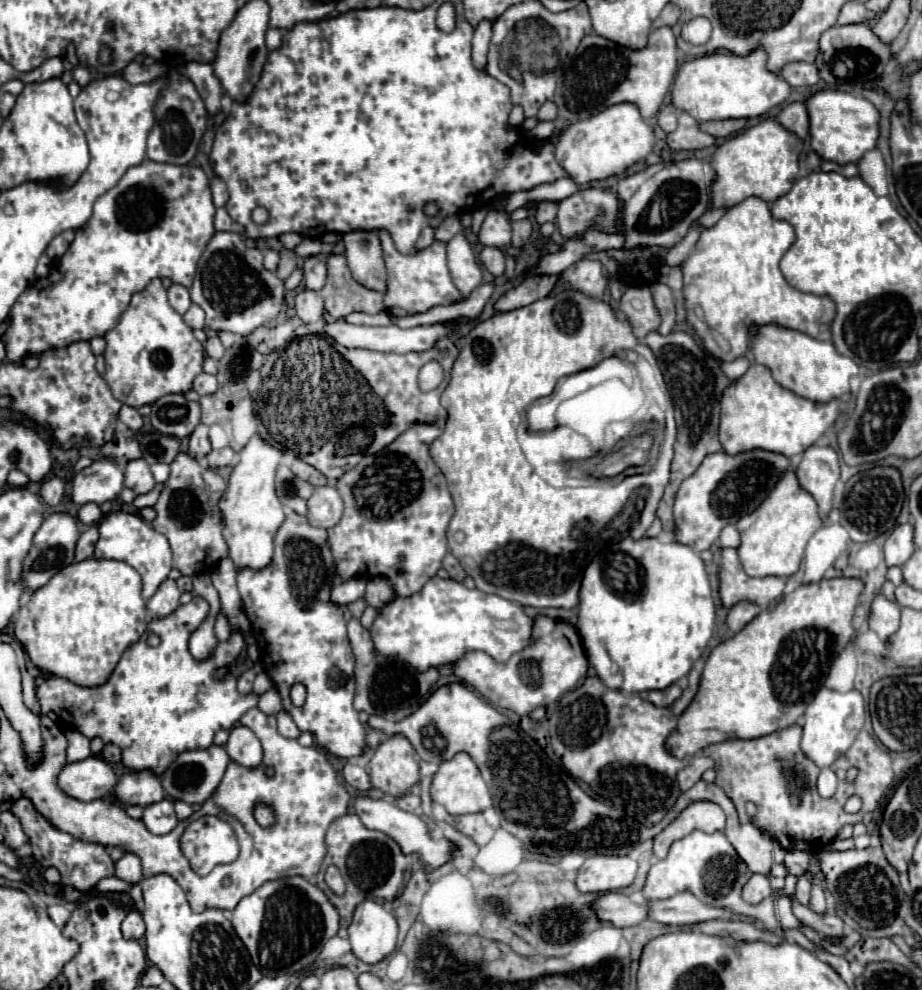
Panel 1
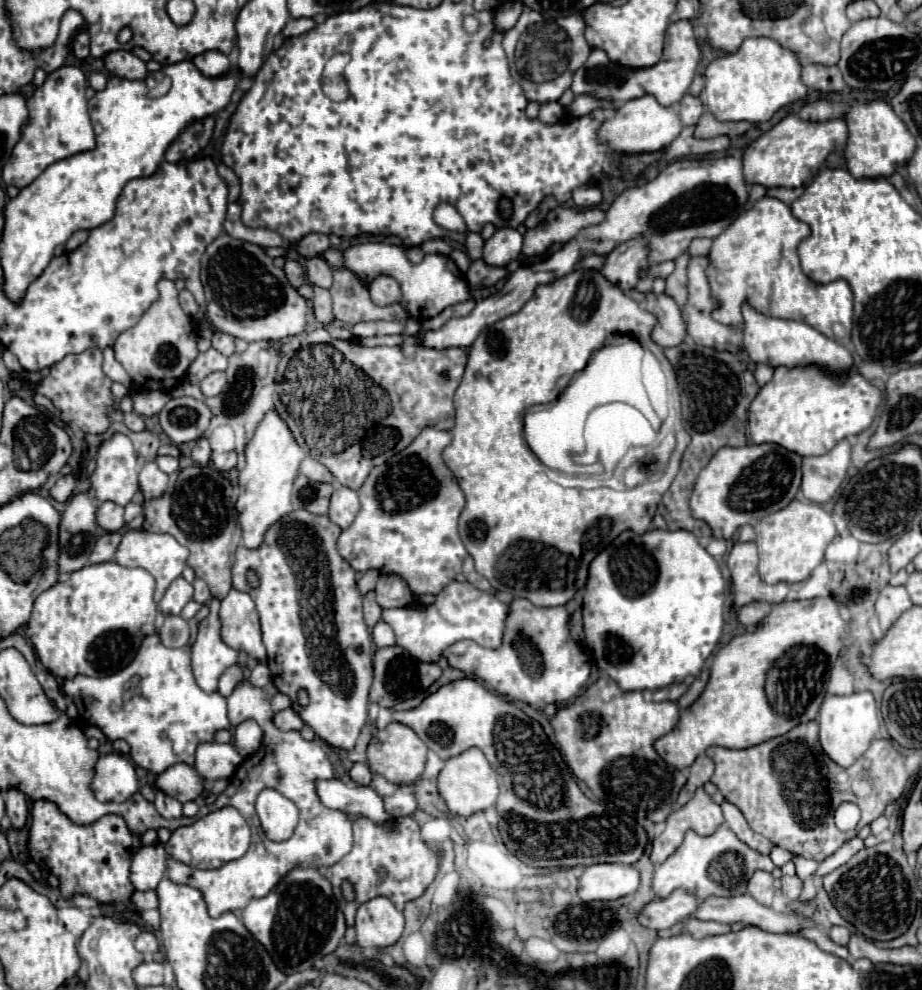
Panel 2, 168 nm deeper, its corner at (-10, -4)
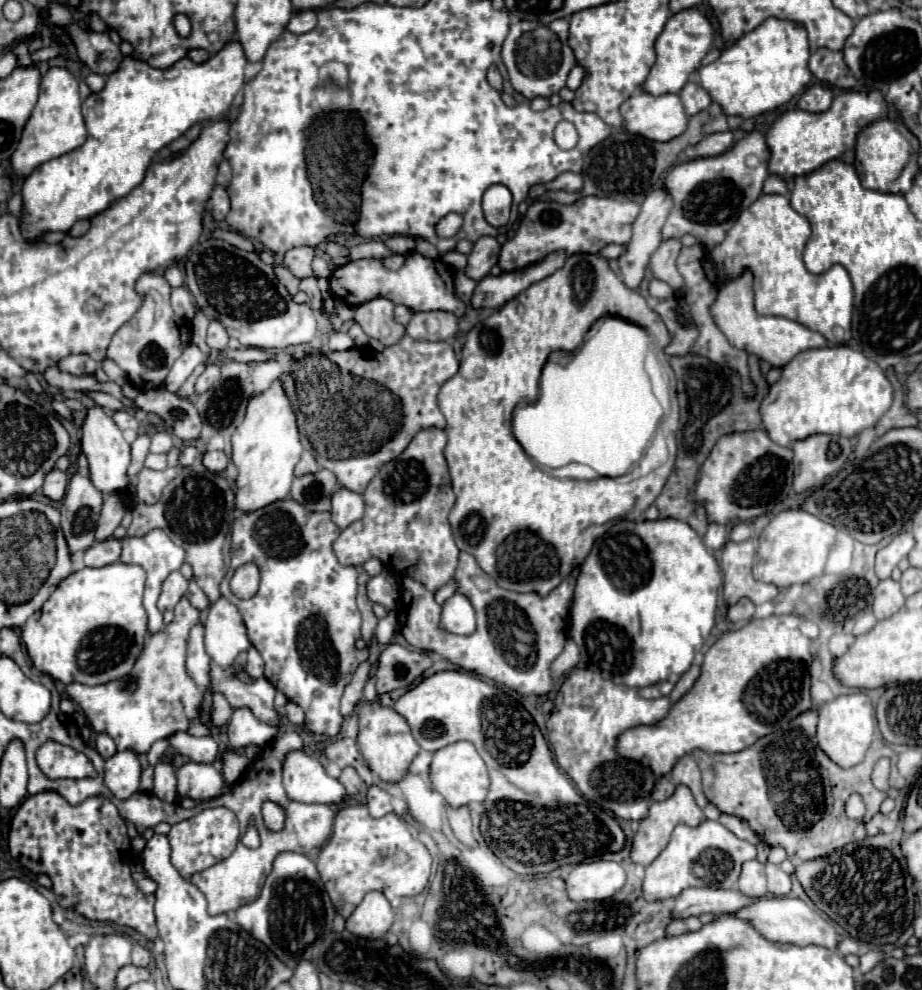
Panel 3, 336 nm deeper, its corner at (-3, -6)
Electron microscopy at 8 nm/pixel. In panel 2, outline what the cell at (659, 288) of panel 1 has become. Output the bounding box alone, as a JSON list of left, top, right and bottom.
[665,252,689,306]

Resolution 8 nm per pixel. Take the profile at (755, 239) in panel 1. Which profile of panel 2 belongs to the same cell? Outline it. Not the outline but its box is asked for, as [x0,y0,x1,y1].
[707,196,853,338]

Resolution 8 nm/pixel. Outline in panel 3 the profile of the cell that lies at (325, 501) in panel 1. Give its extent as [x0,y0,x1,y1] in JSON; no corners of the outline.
[332,488,364,528]

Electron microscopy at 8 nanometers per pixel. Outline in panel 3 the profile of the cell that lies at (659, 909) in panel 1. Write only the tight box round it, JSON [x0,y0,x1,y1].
[734,896,840,950]

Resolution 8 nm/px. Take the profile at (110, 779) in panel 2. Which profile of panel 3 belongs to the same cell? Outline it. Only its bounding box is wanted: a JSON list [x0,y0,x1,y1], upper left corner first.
[104,750,140,800]

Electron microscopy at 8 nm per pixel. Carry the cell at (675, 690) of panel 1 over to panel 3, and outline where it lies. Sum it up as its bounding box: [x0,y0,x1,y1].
[640,680,674,698]

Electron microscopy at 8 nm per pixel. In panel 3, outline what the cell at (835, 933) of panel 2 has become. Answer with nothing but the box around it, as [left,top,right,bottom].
[836,938,858,956]

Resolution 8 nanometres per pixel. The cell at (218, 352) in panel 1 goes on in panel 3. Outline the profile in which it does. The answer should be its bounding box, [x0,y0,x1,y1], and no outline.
[206,320,228,350]

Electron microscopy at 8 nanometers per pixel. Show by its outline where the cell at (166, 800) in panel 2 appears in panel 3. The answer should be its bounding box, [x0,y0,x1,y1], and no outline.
[152,758,176,804]

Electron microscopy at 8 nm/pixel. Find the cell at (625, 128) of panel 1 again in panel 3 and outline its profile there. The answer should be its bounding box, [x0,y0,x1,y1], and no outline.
[620,92,688,142]

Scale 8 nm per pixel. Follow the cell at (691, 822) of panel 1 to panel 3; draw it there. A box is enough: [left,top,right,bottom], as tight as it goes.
[630,786,706,866]

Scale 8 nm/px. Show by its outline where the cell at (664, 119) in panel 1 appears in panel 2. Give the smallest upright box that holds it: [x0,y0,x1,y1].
[679,94,705,126]

